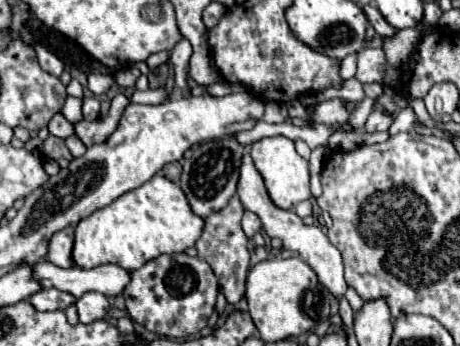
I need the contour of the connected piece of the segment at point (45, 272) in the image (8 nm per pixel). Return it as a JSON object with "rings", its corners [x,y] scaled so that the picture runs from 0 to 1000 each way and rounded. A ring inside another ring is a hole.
{"rings":[[[107,754],[80,760],[72,795],[80,795],[93,829],[120,829],[128,841],[154,847],[167,864],[189,841],[211,841],[228,858],[263,853],[285,806],[280,783],[272,783],[259,766],[215,766],[207,777],[180,772],[133,777]]]}

